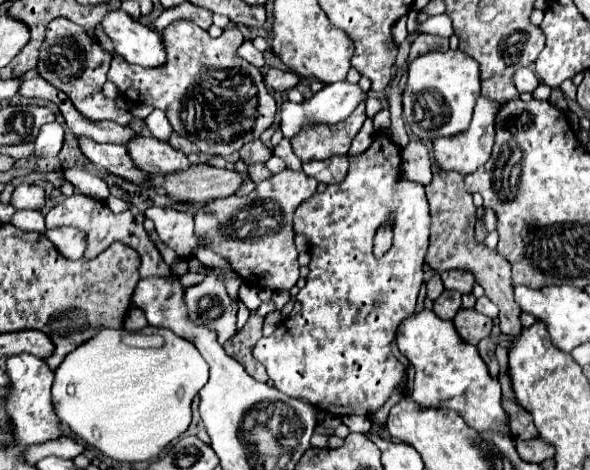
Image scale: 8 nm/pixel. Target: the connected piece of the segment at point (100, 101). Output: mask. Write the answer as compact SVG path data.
M55 18L47 26L47 36L39 52L39 64L37 70L39 74L65 92L73 106L83 114L83 118L91 122L101 122L101 120L113 120L121 126L129 126L133 122L133 114L129 110L123 110L115 104L115 100L109 100L103 96L103 84L107 82L107 70L109 70L111 56L101 48L99 42L91 40L83 28L73 24L67 18Z

